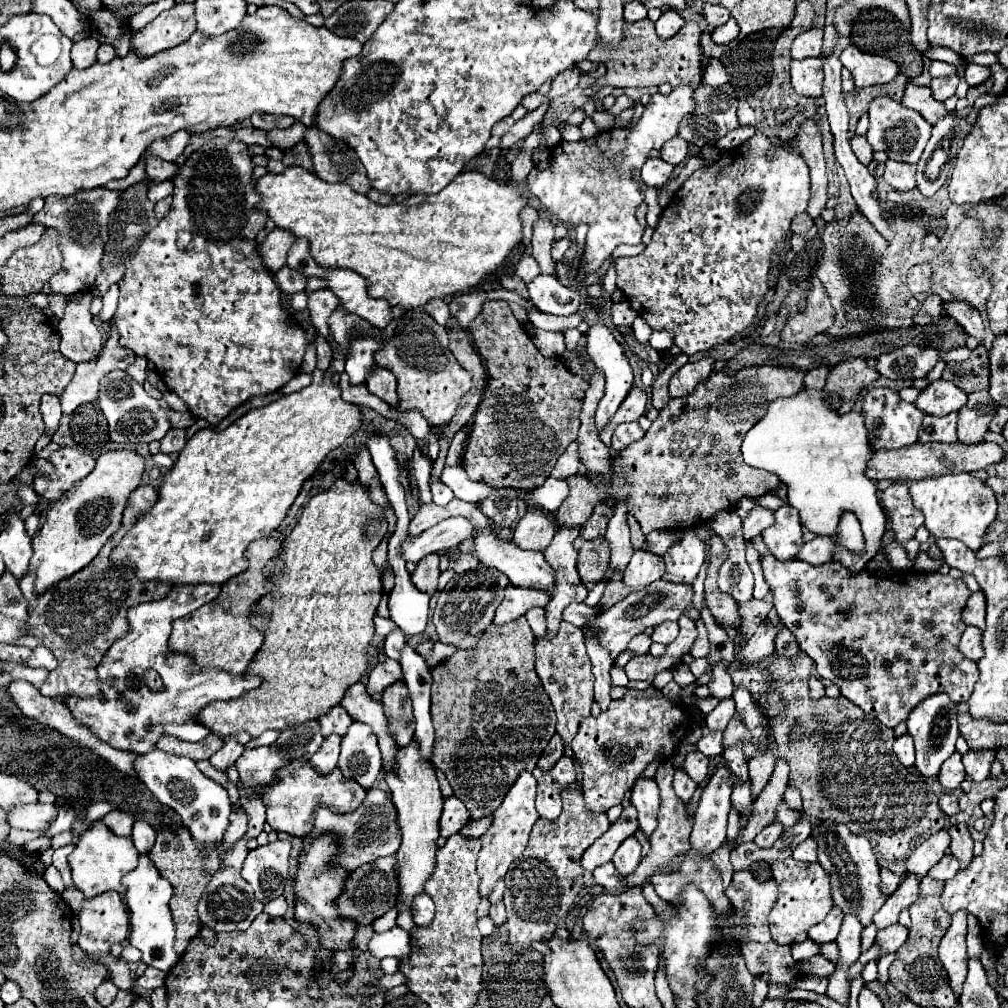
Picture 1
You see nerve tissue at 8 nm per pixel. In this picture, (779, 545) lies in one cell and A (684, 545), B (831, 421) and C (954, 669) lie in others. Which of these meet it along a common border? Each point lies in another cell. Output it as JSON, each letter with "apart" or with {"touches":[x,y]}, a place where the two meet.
{"A":"apart","B":{"touches":[797,512]},"C":{"touches":[781,559]}}

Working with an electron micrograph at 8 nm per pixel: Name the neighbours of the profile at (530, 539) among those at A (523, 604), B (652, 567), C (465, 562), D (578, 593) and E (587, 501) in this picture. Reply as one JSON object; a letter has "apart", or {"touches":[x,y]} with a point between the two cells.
{"A":"apart","B":"apart","C":"apart","D":{"touches":[551,541]},"E":{"touches":[554,520]}}

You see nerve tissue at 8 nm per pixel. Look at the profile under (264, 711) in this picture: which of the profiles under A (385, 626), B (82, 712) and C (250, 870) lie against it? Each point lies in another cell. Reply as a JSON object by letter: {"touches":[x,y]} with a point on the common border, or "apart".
{"A":{"touches":[373,625]},"B":{"touches":[227,699]},"C":"apart"}

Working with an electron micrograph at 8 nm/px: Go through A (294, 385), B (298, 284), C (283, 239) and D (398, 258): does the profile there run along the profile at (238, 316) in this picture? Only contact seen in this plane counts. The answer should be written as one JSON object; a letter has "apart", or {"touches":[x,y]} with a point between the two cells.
{"A":{"touches":[288,381]},"B":{"touches":[277,284]},"C":{"touches":[263,262]},"D":{"touches":[257,201]}}

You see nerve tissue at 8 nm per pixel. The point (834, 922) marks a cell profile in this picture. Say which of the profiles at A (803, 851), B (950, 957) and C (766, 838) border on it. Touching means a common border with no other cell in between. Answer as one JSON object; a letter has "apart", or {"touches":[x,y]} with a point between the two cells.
{"A":"apart","B":"apart","C":"apart"}

